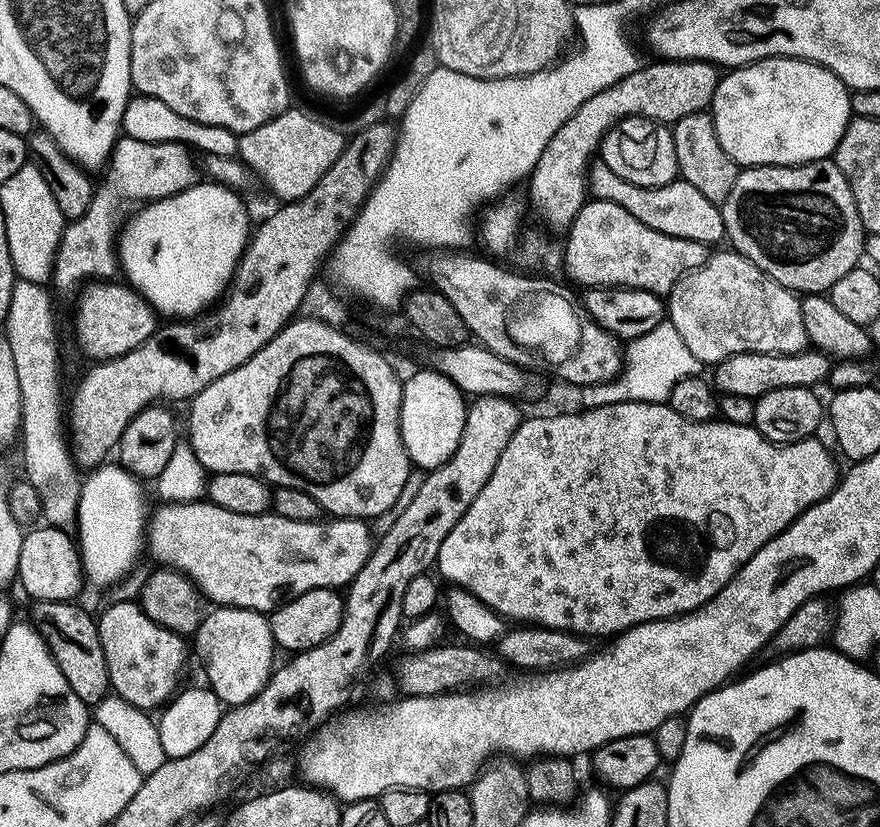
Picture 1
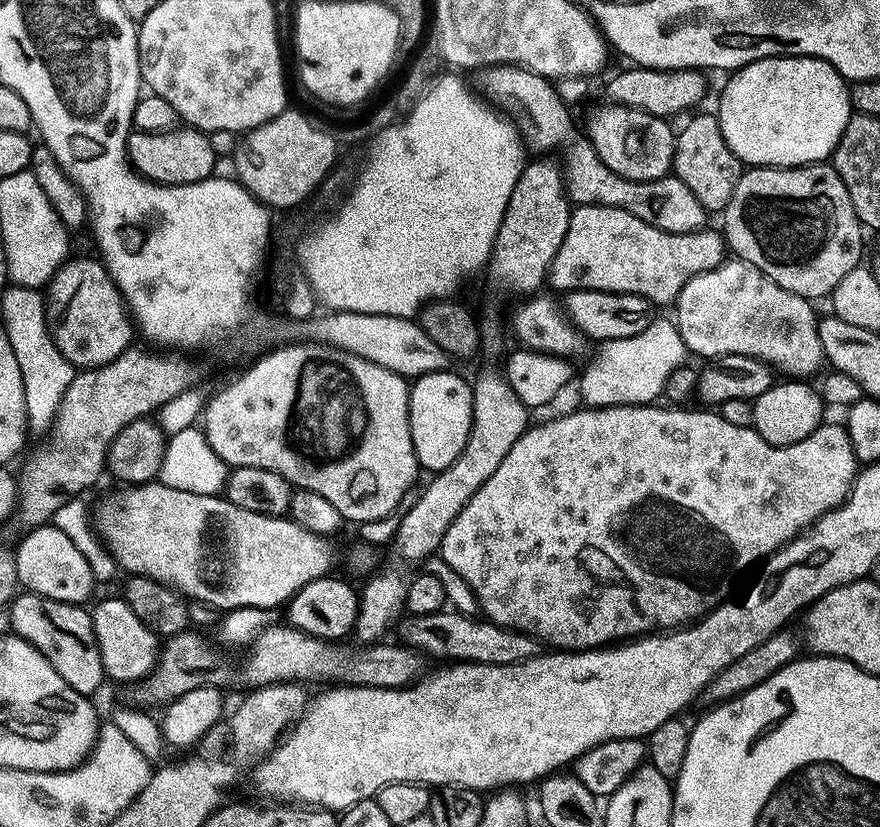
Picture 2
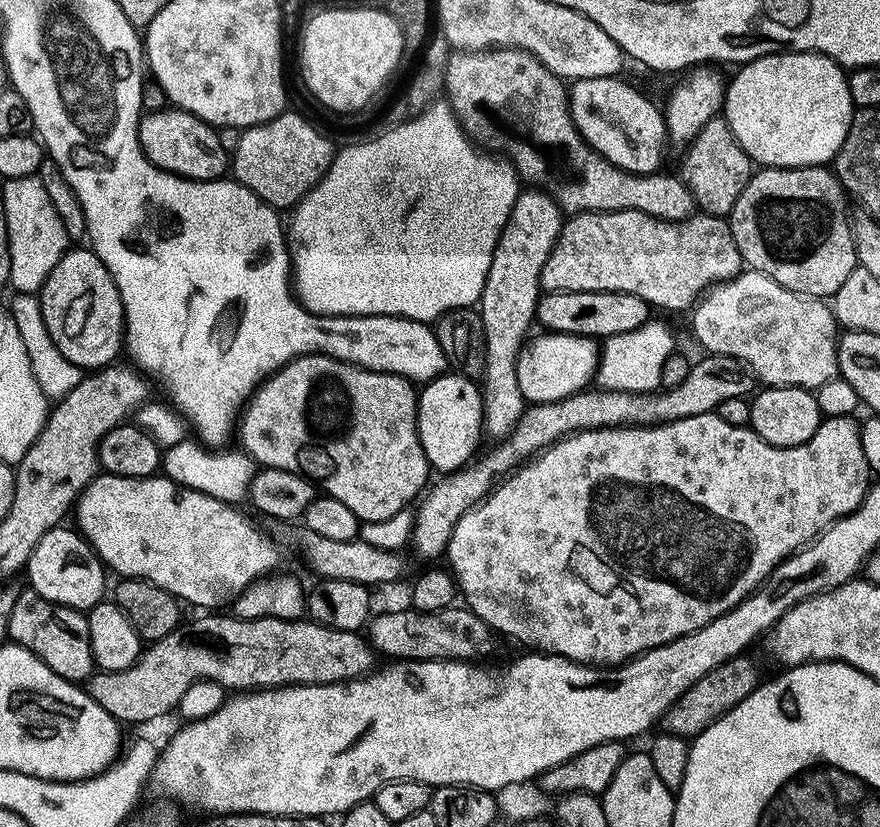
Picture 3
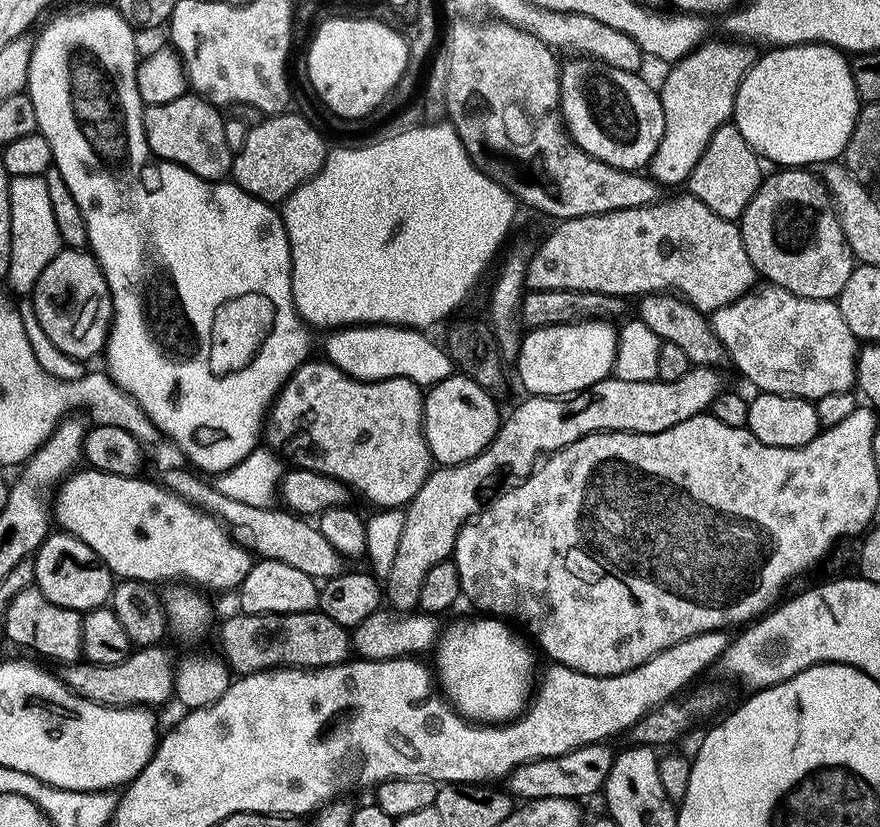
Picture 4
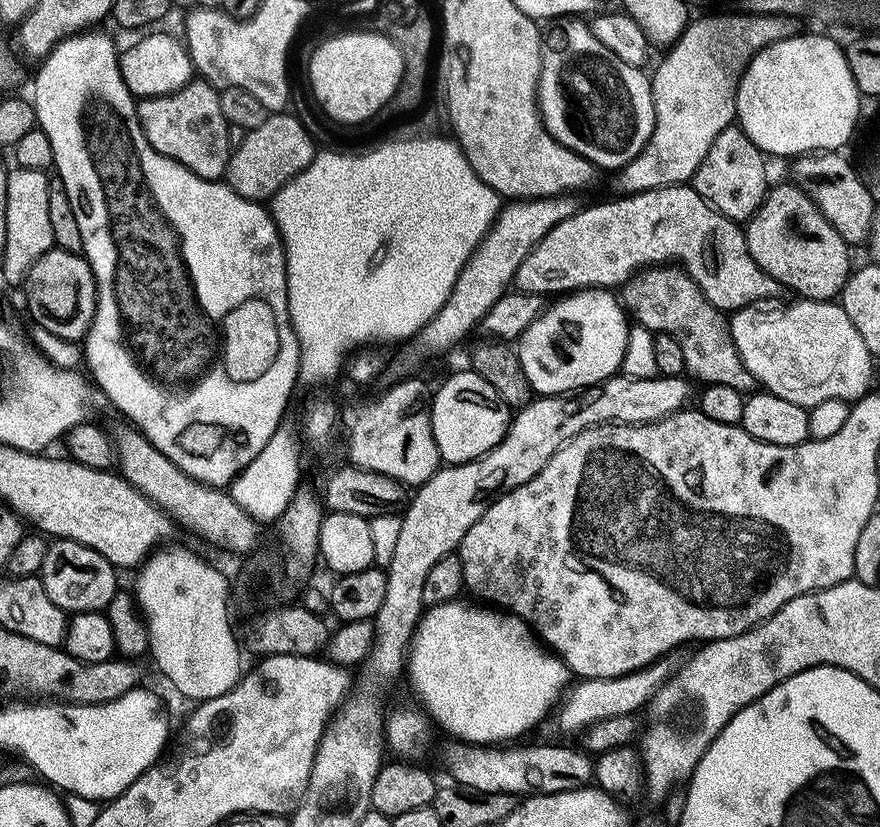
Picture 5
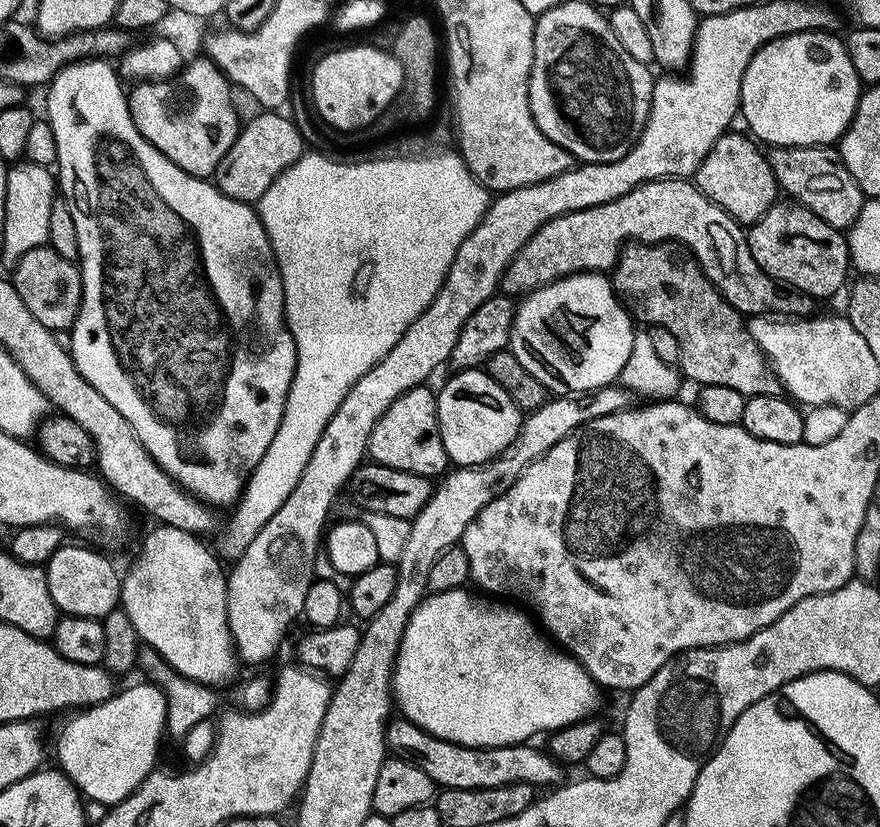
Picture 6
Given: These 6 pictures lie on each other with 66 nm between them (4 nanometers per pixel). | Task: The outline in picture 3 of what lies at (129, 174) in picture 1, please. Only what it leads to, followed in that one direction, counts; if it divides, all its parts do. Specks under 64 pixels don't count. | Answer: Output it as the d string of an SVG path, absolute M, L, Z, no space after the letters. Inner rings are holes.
M171 110L172 112L152 112L140 117L140 145L148 161L164 172L184 176L188 180L215 180L226 172L226 149L221 133L213 125L198 119L194 114Z

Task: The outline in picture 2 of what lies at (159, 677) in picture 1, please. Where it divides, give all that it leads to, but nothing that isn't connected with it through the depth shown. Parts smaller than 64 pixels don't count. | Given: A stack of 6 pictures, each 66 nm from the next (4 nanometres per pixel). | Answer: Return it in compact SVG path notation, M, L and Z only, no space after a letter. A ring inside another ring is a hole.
M119 595L112 596L109 600L98 601L96 605L91 605L90 611L94 624L94 638L98 638L98 650L102 656L105 677L109 681L121 680L122 683L131 685L147 676L158 659L156 633L144 625Z

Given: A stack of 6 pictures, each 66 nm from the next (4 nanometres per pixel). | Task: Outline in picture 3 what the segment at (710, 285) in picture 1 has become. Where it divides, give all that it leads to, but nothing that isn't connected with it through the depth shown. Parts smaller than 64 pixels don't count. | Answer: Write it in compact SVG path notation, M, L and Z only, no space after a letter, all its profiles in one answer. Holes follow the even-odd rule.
M741 271L730 280L712 285L701 295L691 309L692 332L705 353L714 356L733 356L748 367L761 385L781 388L806 388L815 390L822 382L837 379L836 344L838 325L831 307L815 296L800 296L778 286L774 278L761 272Z

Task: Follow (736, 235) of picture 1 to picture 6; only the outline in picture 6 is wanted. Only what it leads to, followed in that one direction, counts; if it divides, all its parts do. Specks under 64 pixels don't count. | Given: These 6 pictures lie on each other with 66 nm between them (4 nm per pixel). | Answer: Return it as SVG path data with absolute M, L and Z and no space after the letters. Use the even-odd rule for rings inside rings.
M787 203L773 204L763 218L747 229L750 254L754 254L754 262L758 262L761 270L781 285L789 284L784 286L797 288L792 290L808 296L832 296L848 276L849 241L844 241L841 229L822 222L818 214L801 204Z

